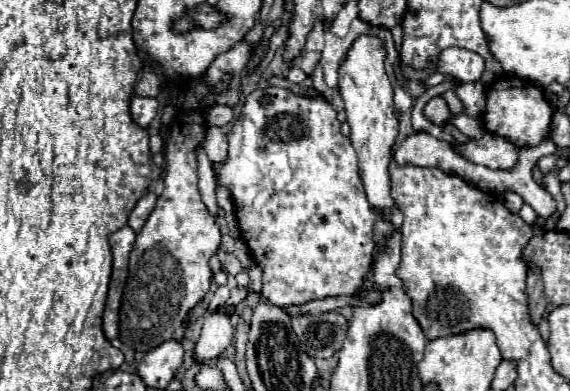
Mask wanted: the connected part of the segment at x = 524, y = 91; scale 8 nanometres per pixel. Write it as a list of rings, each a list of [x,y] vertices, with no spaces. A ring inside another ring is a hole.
[[[501,75],[487,93],[487,107],[483,113],[483,125],[489,133],[495,133],[507,141],[511,141],[515,147],[535,147],[543,139],[549,137],[549,125],[551,125],[553,109],[543,97],[543,89],[535,87],[529,81],[523,81],[519,77]]]

